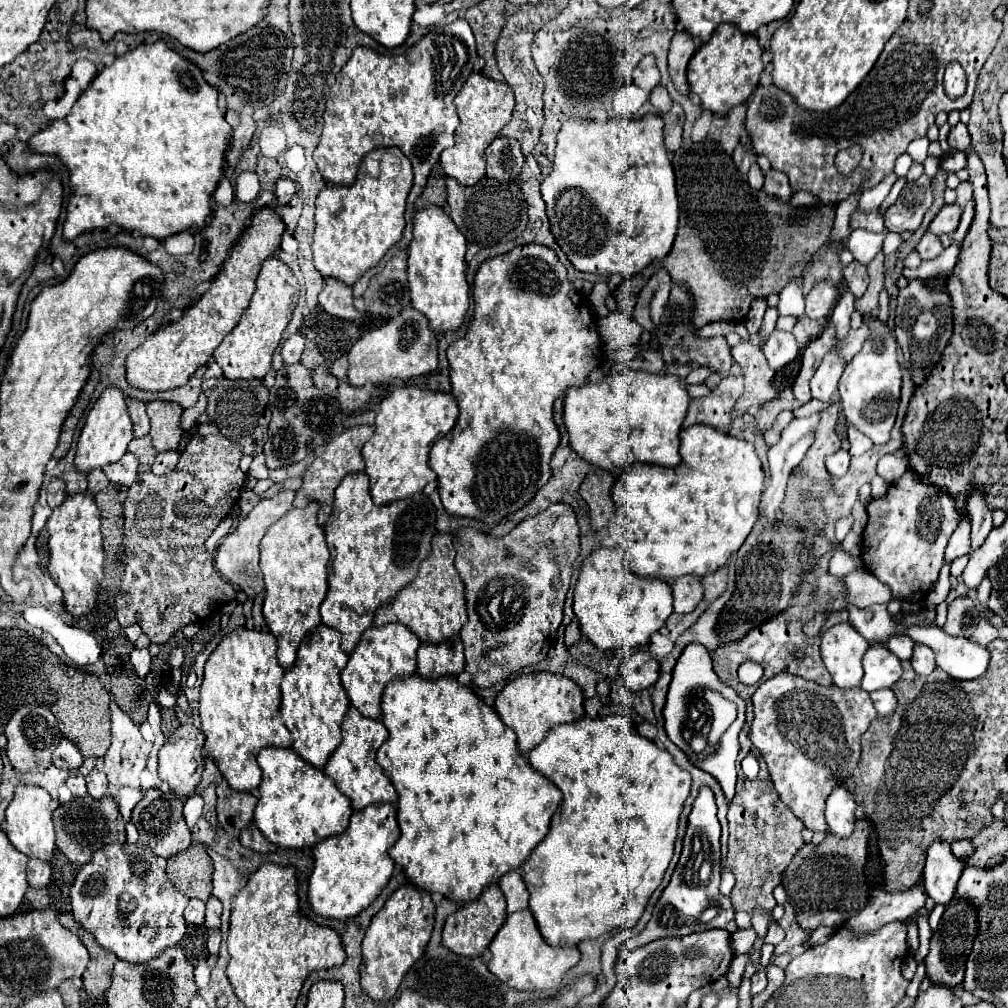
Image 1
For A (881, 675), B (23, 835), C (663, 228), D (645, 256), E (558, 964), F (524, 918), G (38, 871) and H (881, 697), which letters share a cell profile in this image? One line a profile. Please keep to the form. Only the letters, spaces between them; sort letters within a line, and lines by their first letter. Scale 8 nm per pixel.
A
B
C D
E F
G
H

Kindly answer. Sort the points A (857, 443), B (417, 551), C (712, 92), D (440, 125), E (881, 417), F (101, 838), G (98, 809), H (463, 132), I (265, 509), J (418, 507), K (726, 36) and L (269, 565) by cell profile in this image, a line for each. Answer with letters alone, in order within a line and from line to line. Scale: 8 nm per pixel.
A
B J
C K
D
E
F G
H
I
L

